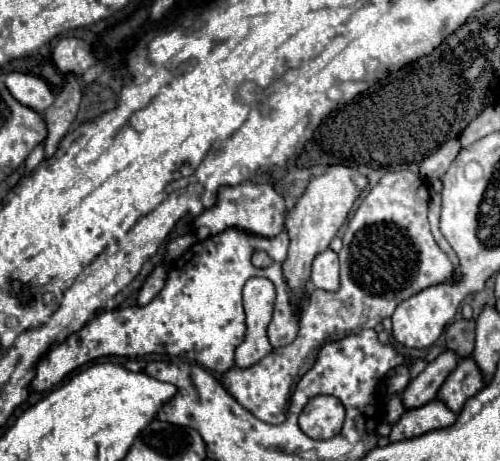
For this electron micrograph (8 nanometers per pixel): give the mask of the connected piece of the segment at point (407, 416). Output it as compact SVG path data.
M434 399L428 405L420 409L406 411L402 419L392 427L390 441L402 441L402 439L412 439L412 435L424 435L434 429L444 429L450 427L456 421L456 413L452 413L442 401Z

